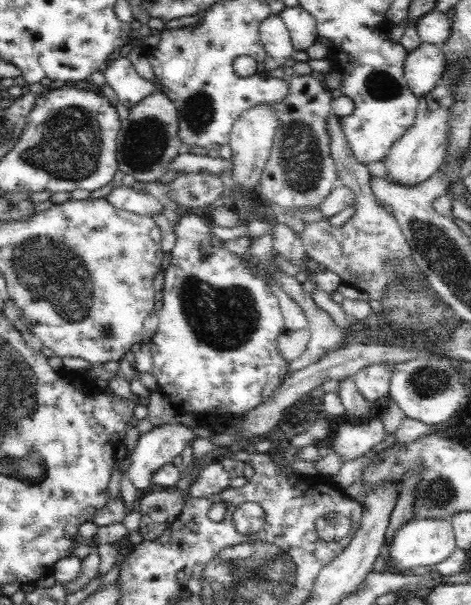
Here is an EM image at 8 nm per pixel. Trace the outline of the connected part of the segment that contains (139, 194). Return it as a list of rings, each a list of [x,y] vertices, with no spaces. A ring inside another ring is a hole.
[[[121,185],[113,188],[105,199],[112,207],[149,218],[161,214],[164,208],[148,192],[131,186]]]

